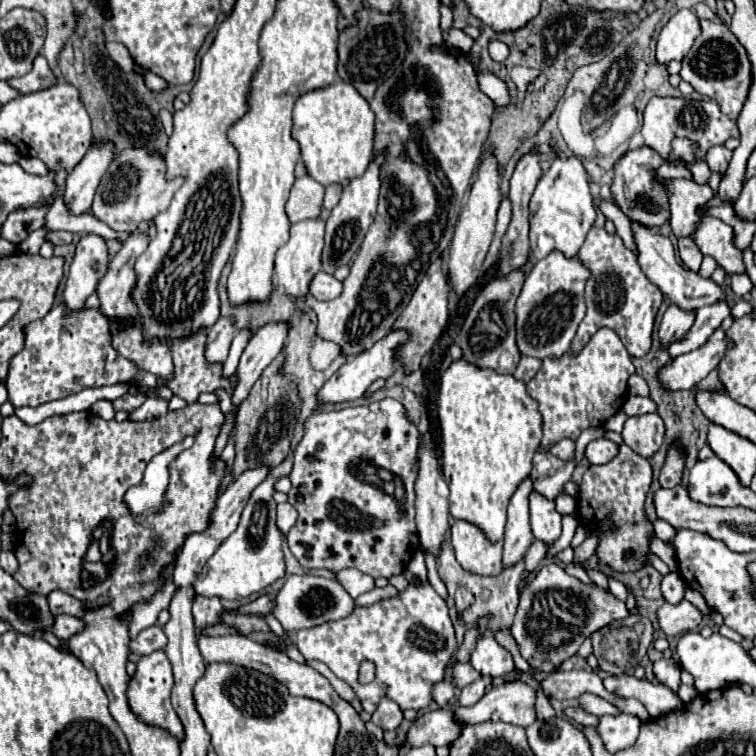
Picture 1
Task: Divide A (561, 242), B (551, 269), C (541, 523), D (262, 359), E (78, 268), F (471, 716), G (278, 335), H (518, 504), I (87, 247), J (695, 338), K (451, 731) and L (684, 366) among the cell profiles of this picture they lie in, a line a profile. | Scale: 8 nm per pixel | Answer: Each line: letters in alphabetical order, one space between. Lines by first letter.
A
B
C
D G
E I
F
H
J
K
L

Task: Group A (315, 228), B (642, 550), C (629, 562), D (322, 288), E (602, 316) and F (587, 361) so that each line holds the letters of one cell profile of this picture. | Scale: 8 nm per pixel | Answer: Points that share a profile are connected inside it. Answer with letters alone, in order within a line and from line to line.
A
B C
D
E
F

